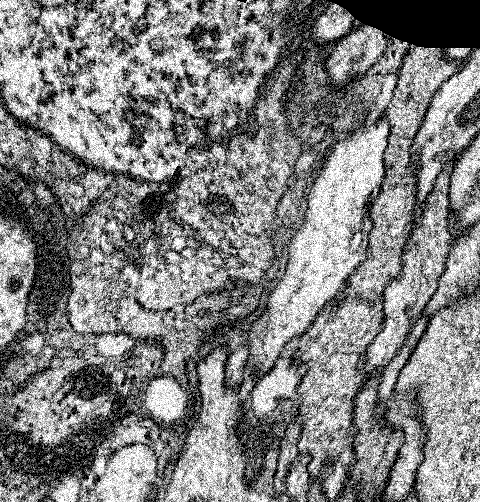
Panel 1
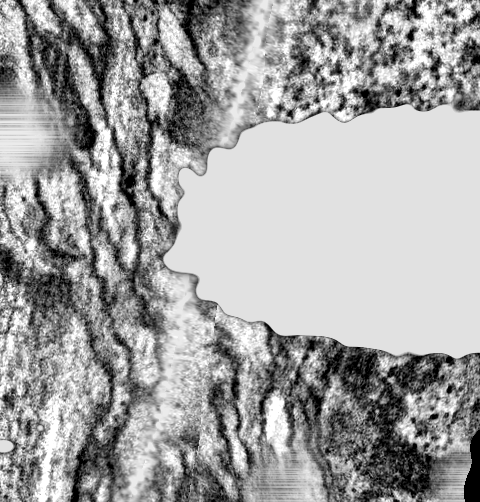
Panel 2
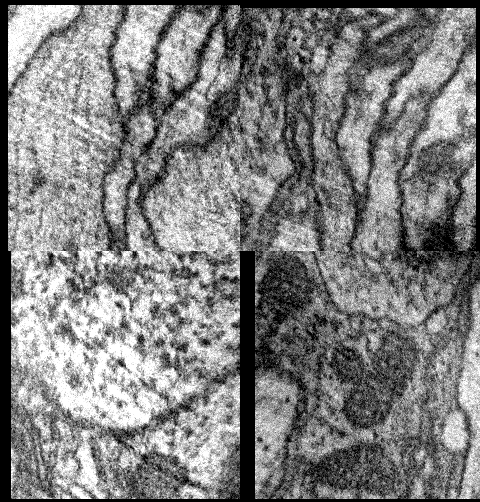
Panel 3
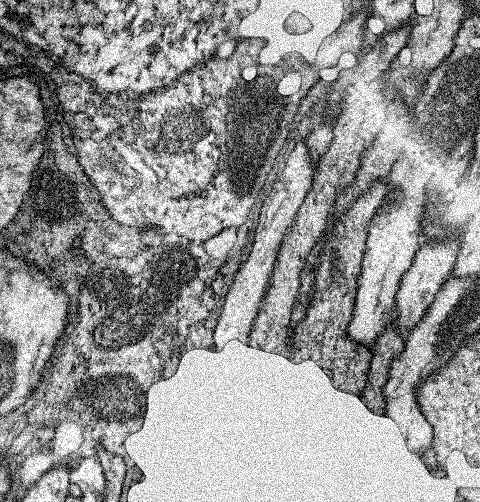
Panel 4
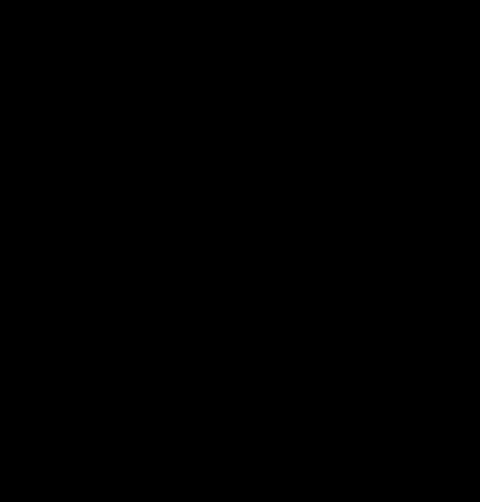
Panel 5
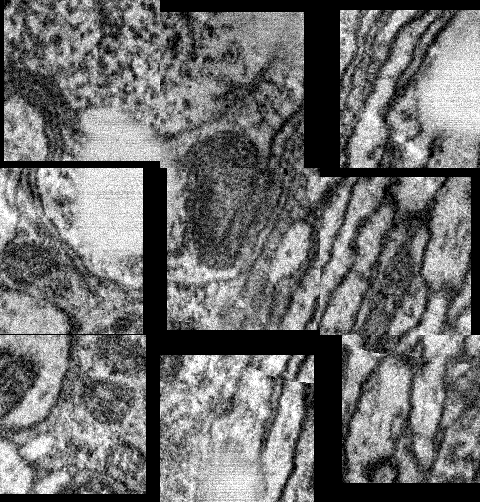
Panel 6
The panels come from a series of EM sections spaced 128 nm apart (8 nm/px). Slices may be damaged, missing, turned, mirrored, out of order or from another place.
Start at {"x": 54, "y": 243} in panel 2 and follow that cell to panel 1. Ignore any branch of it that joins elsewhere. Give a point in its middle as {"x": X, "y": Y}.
{"x": 479, "y": 177}

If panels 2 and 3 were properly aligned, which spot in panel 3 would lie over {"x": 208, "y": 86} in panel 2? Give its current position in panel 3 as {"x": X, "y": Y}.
{"x": 251, "y": 121}

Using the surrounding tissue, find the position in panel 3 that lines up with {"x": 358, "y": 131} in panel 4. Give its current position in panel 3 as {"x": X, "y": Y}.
{"x": 330, "y": 223}

